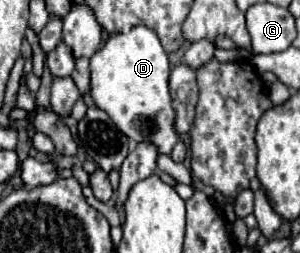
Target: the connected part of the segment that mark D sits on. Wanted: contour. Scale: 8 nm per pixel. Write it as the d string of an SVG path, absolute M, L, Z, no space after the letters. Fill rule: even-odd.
M135 26L127 34L113 34L91 56L91 98L105 110L117 128L135 142L153 142L161 154L171 154L179 136L173 128L175 112L169 96L169 58L157 34L147 26Z

